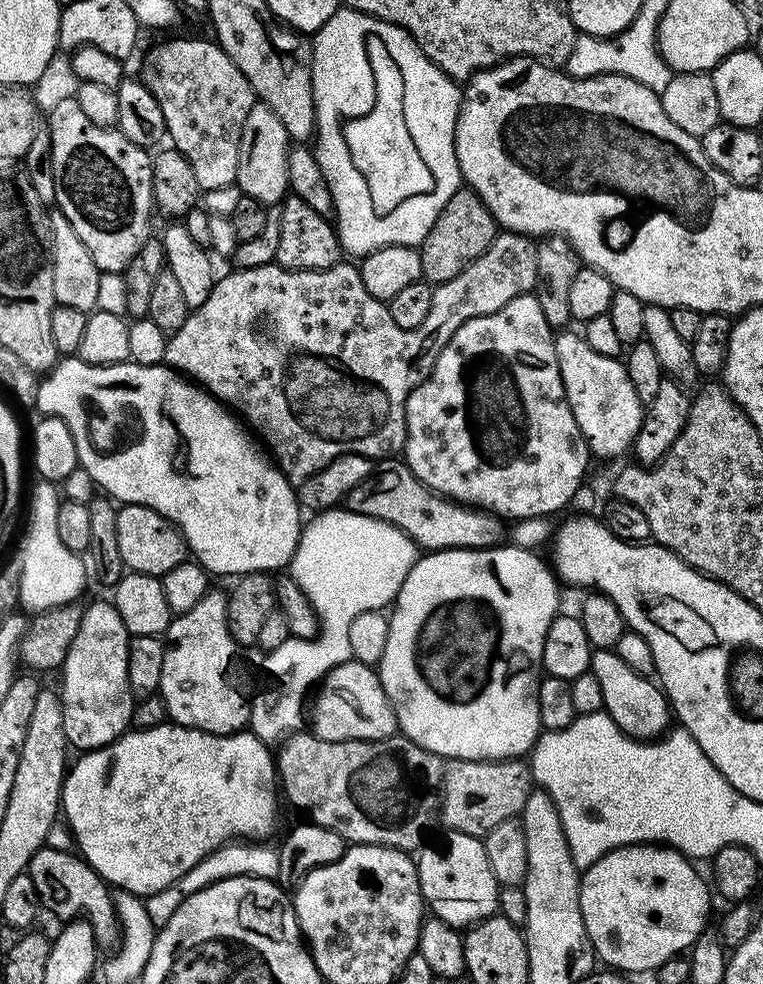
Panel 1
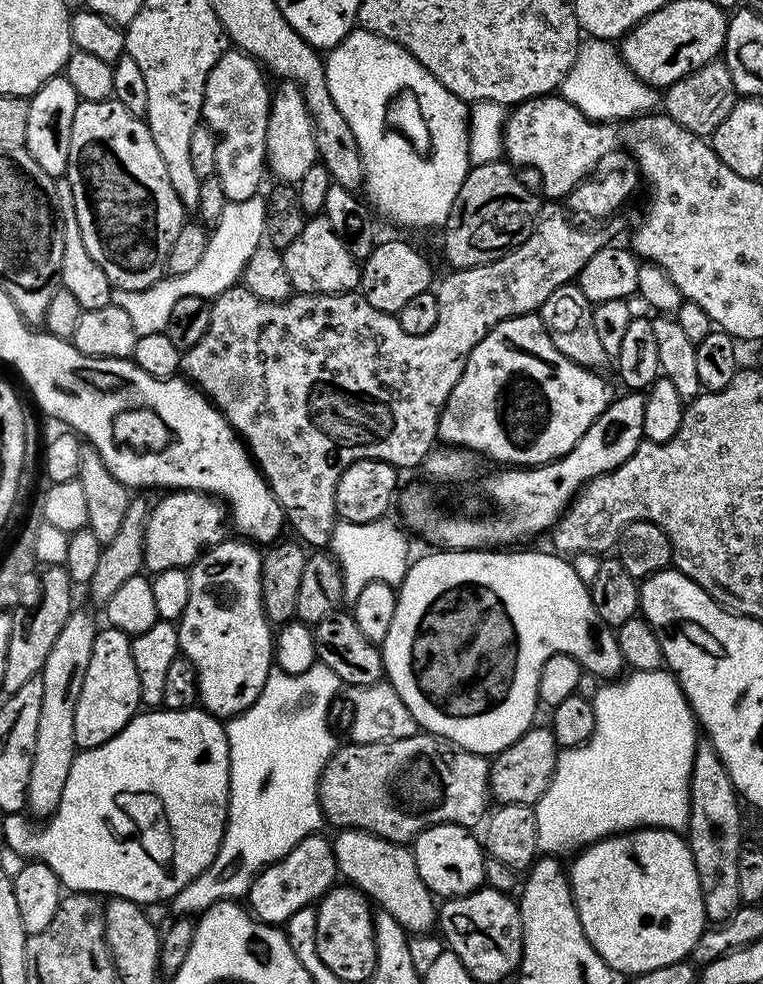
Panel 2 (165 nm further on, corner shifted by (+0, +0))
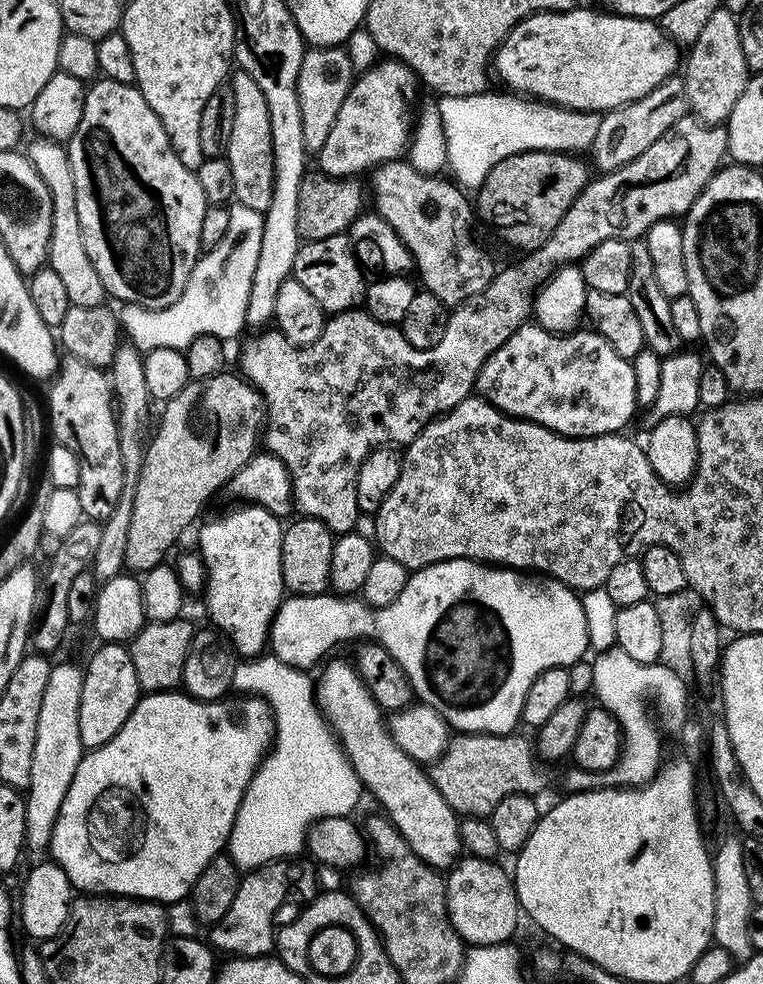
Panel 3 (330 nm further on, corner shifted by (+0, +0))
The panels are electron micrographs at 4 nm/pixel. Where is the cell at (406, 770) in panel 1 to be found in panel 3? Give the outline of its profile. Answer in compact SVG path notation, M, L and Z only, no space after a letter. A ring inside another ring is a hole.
M513 730L503 736L489 732L465 732L451 737L446 750L431 765L430 775L434 786L456 811L457 817L491 817L494 806L510 794L539 797L539 792L548 784L545 761L536 755L536 746L531 739L519 736Z

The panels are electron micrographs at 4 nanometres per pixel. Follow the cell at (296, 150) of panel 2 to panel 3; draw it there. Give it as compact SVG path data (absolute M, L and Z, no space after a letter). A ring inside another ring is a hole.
M309 47L302 58L302 70L298 70L298 107L302 110L302 139L309 153L319 154L326 137L338 118L338 110L346 98L354 79L354 69L347 47Z

